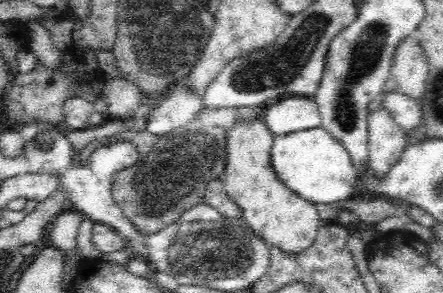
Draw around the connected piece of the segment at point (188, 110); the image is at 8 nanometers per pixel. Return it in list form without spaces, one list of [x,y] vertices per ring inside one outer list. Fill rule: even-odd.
[[[188,86],[172,88],[151,111],[147,130],[156,136],[164,136],[188,125],[202,109],[202,98],[192,94]]]

